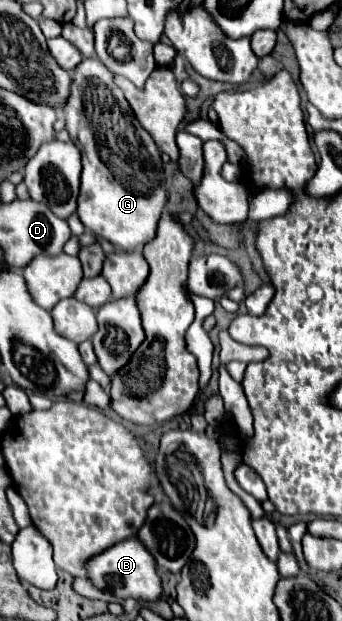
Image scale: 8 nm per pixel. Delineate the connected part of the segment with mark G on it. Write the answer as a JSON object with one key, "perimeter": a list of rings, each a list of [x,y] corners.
{"perimeter":[[[82,60],[78,68],[72,72],[70,96],[62,106],[66,118],[66,130],[70,140],[82,152],[82,184],[78,196],[78,216],[86,230],[96,236],[102,236],[112,242],[116,250],[132,252],[140,250],[146,242],[150,242],[156,234],[156,224],[160,220],[162,208],[166,204],[166,184],[164,184],[164,168],[160,150],[156,148],[150,134],[138,124],[128,106],[122,90],[112,82],[112,72],[102,68],[100,60]]]}

